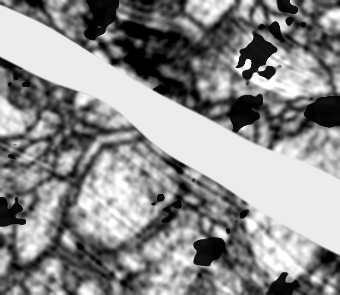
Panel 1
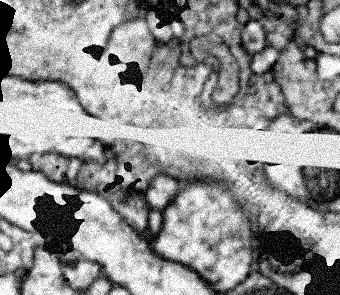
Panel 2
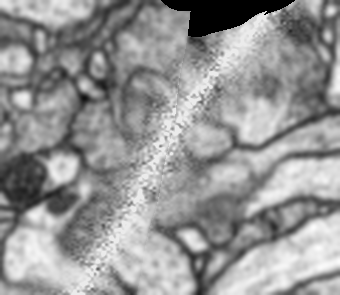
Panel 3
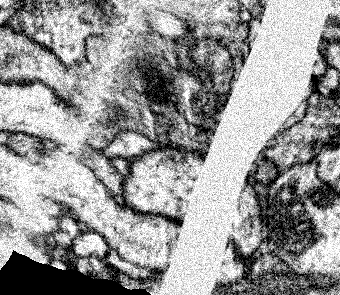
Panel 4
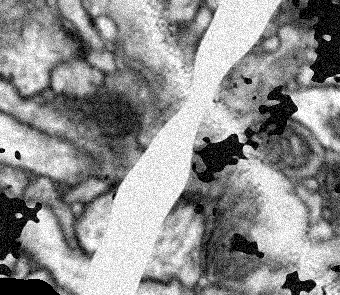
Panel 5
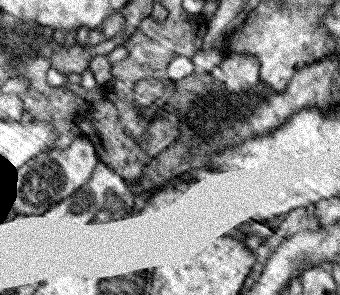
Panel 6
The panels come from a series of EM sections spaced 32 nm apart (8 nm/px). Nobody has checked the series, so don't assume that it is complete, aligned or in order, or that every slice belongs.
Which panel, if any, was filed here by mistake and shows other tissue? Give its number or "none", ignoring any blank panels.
1

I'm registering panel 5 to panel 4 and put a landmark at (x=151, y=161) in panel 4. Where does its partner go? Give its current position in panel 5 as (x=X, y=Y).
(x=101, y=205)

